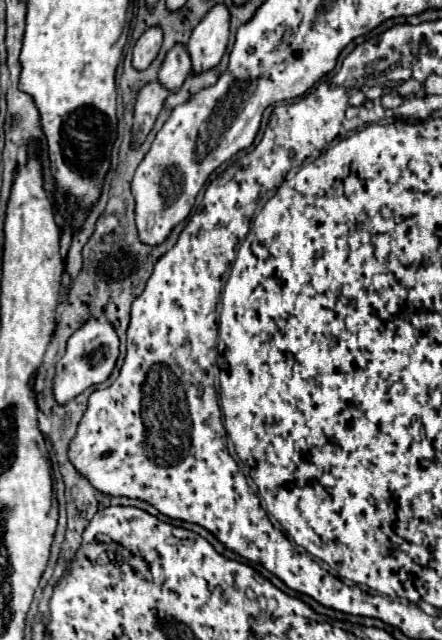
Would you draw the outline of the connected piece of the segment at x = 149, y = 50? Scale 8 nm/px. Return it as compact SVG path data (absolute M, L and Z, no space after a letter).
M158 25L146 29L134 45L134 59L132 59L134 67L146 69L154 61L154 57L158 55L160 45L162 45L162 29Z

